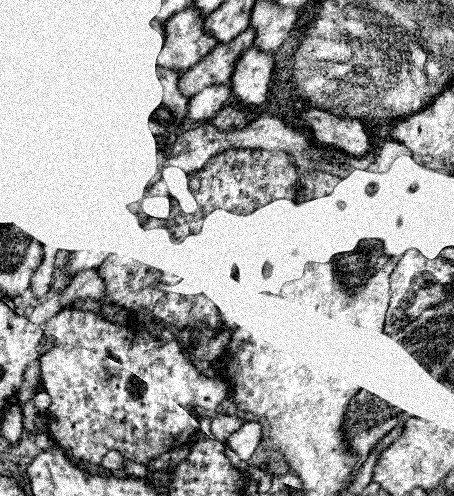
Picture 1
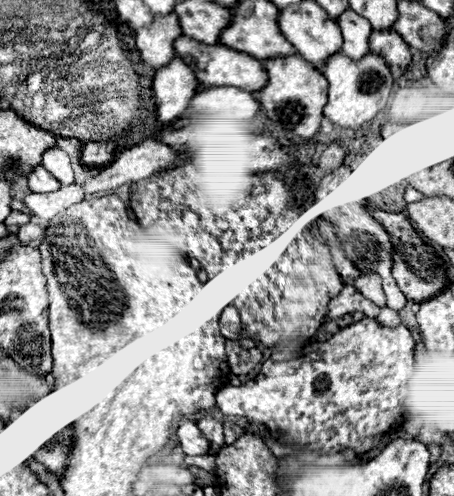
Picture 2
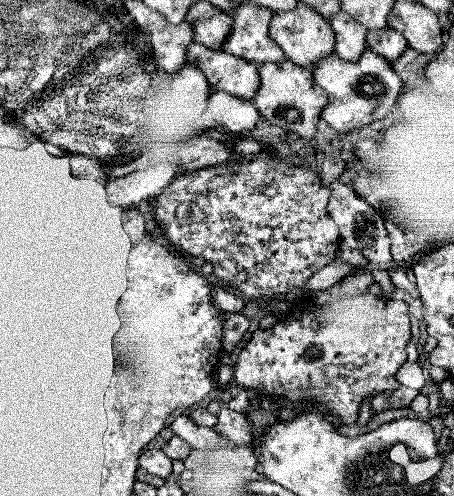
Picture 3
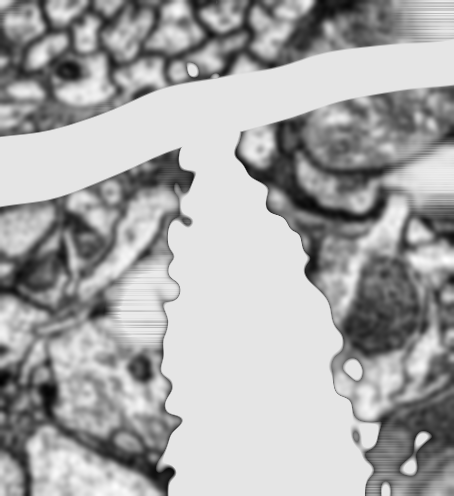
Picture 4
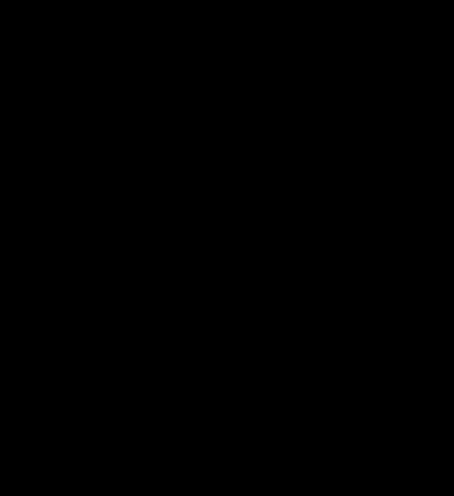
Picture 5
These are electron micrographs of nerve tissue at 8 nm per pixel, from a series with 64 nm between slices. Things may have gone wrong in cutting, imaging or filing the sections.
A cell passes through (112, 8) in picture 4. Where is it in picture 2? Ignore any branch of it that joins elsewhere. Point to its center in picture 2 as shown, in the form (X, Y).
(332, 1)

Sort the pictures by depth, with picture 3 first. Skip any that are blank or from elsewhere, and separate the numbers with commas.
3, 2, 1, 4

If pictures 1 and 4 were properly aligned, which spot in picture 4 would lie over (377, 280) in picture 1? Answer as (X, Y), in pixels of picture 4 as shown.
(392, 358)

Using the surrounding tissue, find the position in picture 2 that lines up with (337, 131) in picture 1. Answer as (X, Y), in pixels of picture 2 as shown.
(99, 153)

